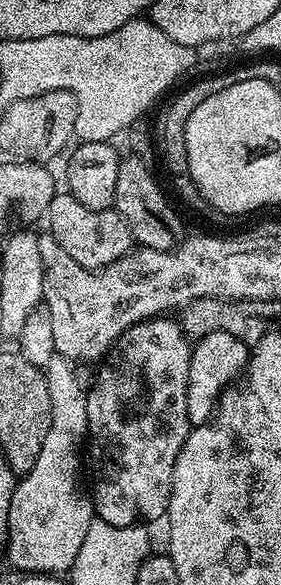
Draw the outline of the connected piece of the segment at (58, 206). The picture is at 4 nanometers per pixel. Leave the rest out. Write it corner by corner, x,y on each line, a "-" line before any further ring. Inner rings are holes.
57,193
49,205
45,216
46,230
55,238
57,245
77,261
77,265
92,269
107,269
126,255
133,247
133,236
127,228
127,222
112,209
98,211
85,209
81,201
77,201
70,193
-
103,267
103,268
99,268

